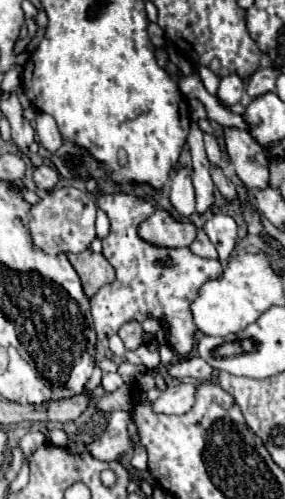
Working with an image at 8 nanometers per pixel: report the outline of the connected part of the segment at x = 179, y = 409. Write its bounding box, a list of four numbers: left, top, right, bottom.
[153,383,195,413]

